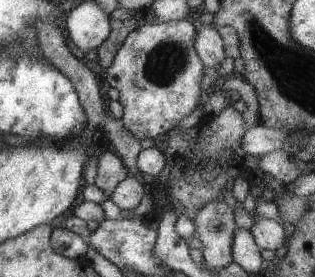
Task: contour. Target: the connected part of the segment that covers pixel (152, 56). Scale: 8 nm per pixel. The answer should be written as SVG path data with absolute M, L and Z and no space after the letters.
M186 19L141 25L129 33L116 61L107 70L106 80L121 92L125 124L140 141L155 139L175 129L197 108L203 94L201 78L206 66L193 46L195 36L195 26Z

